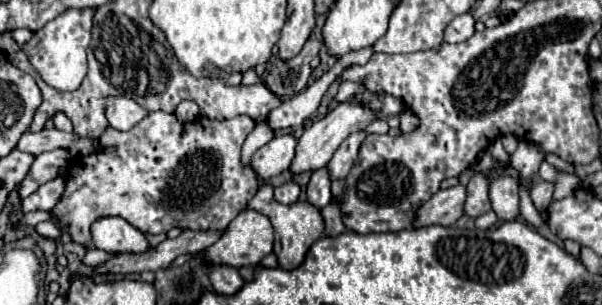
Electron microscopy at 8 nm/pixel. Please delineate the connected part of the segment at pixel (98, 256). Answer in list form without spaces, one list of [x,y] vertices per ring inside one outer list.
[[[94,248],[87,251],[85,257],[83,257],[83,264],[88,266],[96,266],[102,262],[109,260],[112,257],[115,257],[115,255],[117,255],[117,253],[111,254],[103,250]]]

